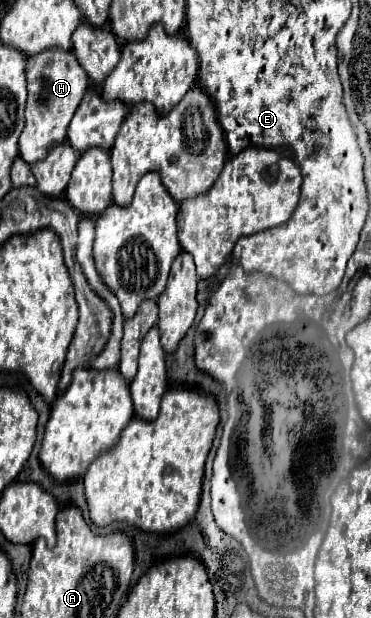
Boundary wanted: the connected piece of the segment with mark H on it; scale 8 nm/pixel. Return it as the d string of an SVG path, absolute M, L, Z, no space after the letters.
M46 49L38 57L28 57L28 103L26 103L26 127L20 135L20 157L26 163L40 161L52 143L66 141L68 123L88 89L86 71L74 61L72 49Z

